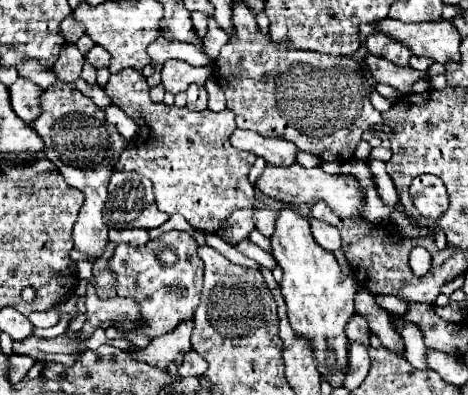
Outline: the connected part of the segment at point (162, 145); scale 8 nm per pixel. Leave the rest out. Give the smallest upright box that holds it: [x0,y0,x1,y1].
[104,68,256,232]

